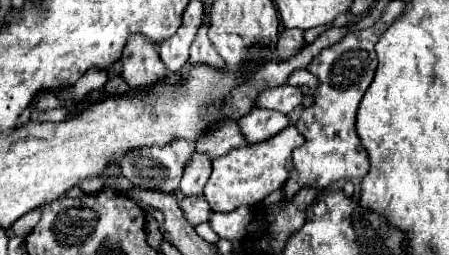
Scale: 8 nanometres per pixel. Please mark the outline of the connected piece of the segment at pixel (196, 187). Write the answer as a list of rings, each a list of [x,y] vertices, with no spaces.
[[[194,153],[184,167],[184,177],[180,181],[180,191],[188,197],[202,195],[202,189],[210,177],[210,157],[204,153]]]

